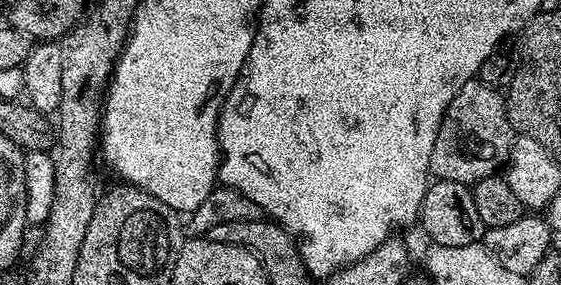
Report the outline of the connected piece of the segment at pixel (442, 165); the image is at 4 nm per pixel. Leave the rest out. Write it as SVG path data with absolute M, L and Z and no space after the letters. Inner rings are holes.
M480 79L469 81L459 87L459 91L445 108L445 114L439 123L439 135L435 135L435 147L431 147L430 174L439 181L458 181L472 187L476 181L494 176L506 164L514 138L515 130L509 123L504 96L490 85L484 85Z

